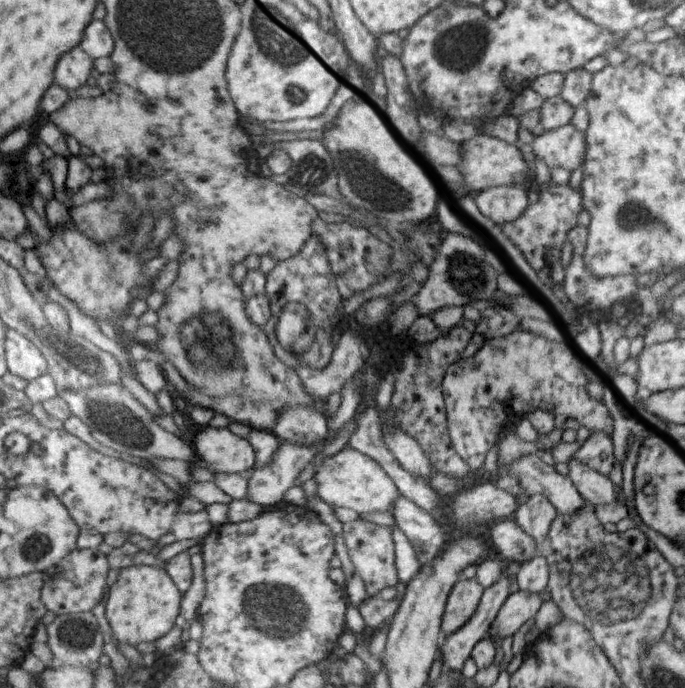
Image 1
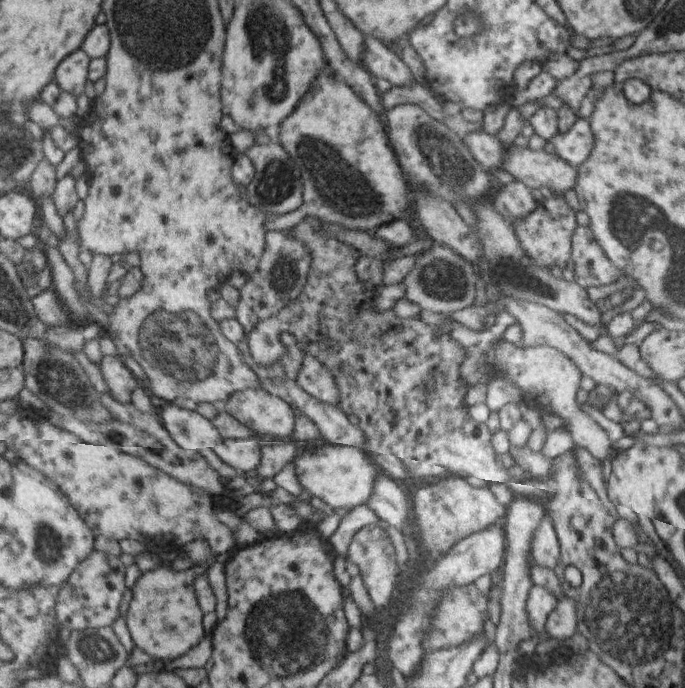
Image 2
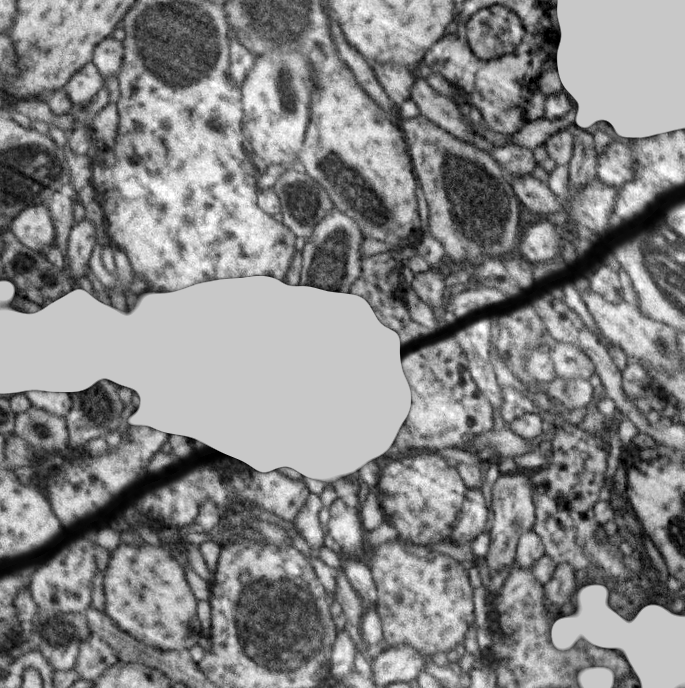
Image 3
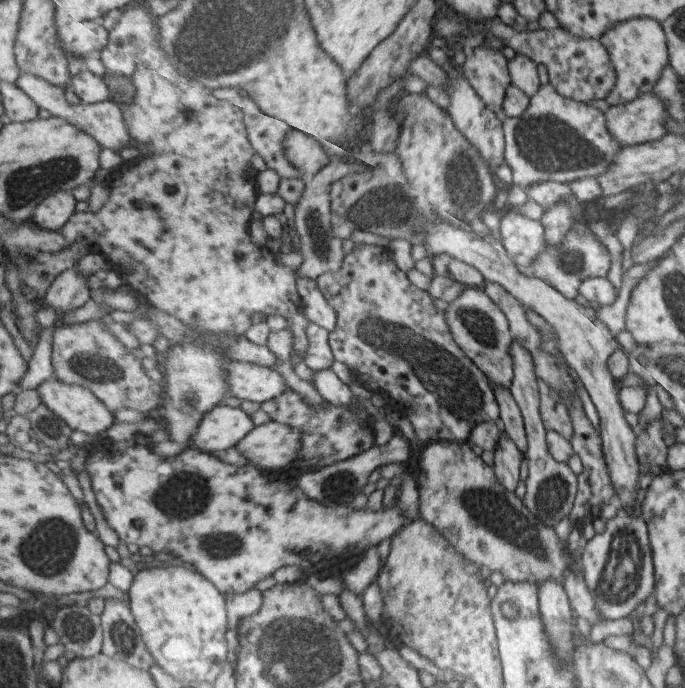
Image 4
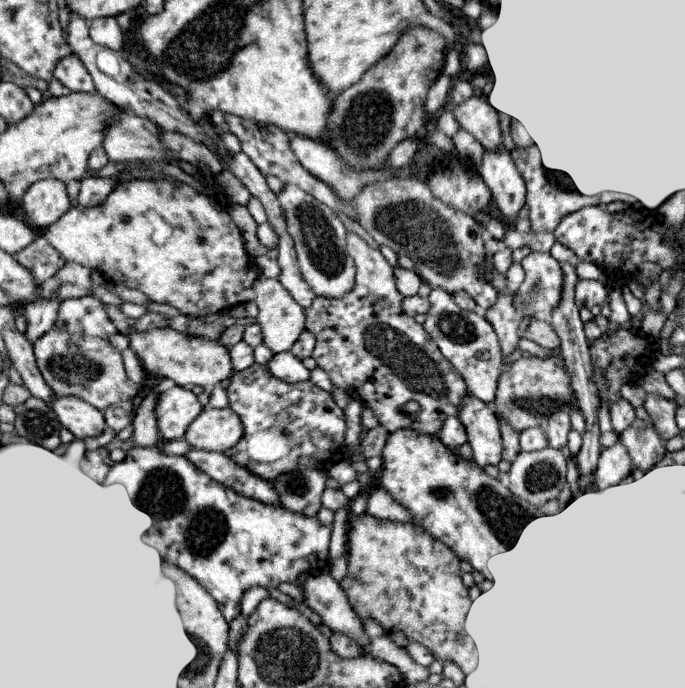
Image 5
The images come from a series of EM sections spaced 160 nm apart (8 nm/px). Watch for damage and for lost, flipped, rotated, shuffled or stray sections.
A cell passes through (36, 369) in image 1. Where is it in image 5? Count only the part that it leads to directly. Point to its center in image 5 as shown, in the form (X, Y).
(83, 420)

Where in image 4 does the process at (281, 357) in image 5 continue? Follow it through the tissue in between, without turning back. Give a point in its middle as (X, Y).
(336, 391)

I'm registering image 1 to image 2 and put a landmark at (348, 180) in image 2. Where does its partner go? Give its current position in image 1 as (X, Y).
(374, 173)

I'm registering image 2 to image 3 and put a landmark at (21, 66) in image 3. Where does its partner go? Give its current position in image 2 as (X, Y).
(9, 51)

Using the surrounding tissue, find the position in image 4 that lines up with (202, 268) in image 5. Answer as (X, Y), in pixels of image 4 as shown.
(209, 271)

